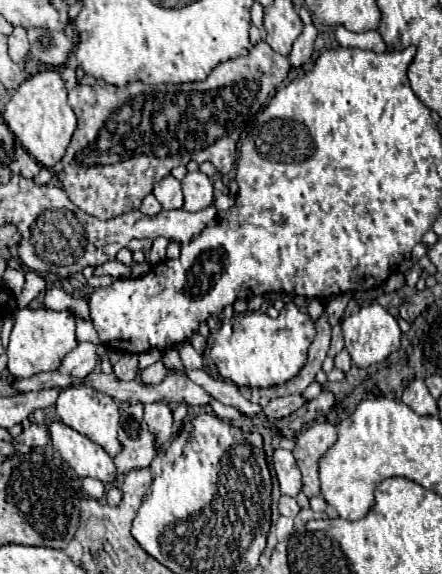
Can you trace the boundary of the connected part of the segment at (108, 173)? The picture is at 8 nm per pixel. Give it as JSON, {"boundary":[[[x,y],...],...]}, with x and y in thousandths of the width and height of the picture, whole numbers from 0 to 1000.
{"boundary":[[[584,71],[557,99],[534,99],[498,110],[466,141],[403,148],[326,148],[308,141],[281,152],[176,148],[176,221],[140,274],[140,326],[154,347],[199,375],[222,382],[253,382],[312,364],[321,347],[344,336],[353,315],[385,305],[394,291],[421,287],[425,280],[475,280],[502,305],[520,301],[534,280],[534,249],[561,204],[602,183],[611,159],[620,159],[652,134],[652,124],[652,99],[624,92],[606,75]]]}

